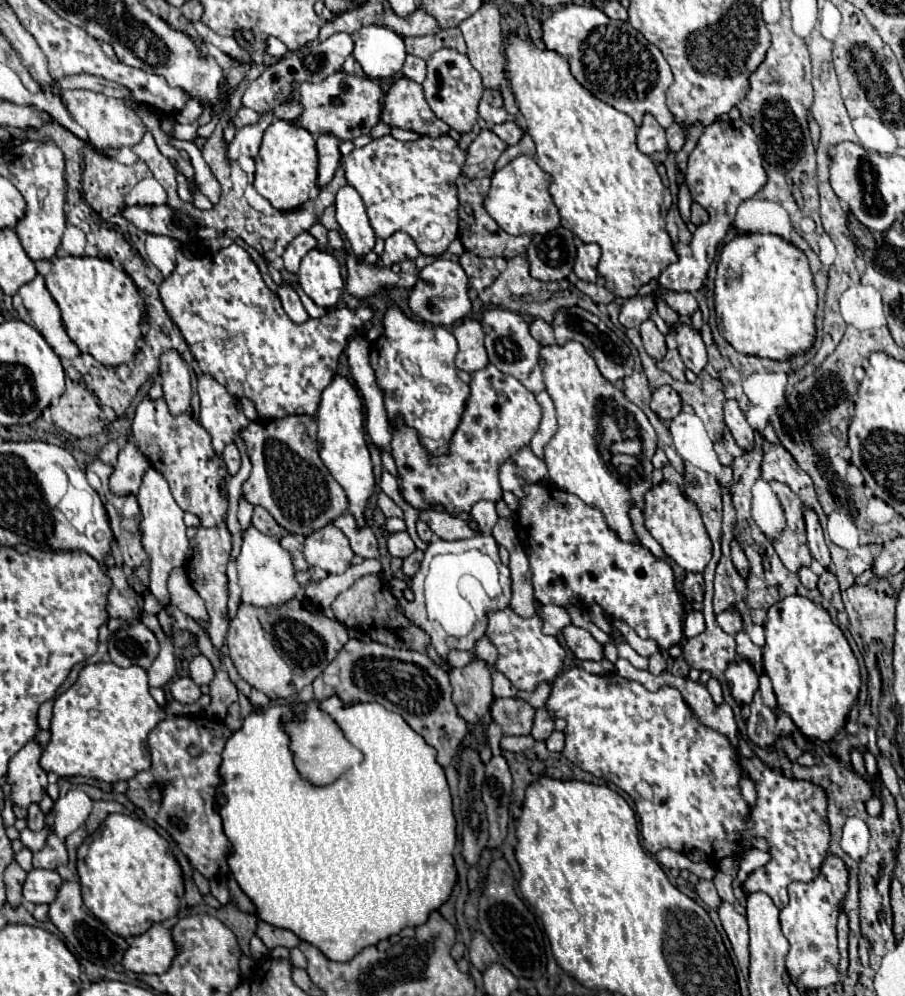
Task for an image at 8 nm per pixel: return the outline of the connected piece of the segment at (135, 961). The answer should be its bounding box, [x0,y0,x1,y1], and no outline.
[121,923,177,973]

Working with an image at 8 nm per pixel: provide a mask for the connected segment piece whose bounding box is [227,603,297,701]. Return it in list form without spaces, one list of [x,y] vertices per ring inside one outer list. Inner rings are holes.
[[[241,603],[237,617],[229,623],[229,631],[227,631],[227,645],[229,645],[229,655],[231,661],[235,665],[235,669],[239,671],[239,675],[255,689],[263,691],[269,699],[277,701],[277,699],[287,699],[287,697],[295,697],[297,689],[295,689],[295,677],[289,669],[289,665],[281,659],[281,655],[277,653],[275,645],[265,639],[265,631],[257,619],[259,611],[253,605]]]

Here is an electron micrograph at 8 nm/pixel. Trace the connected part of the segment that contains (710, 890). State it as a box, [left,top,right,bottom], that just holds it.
[697,881,721,911]

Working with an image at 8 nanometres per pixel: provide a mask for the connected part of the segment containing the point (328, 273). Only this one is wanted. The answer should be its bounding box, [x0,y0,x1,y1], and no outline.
[297,249,345,307]

